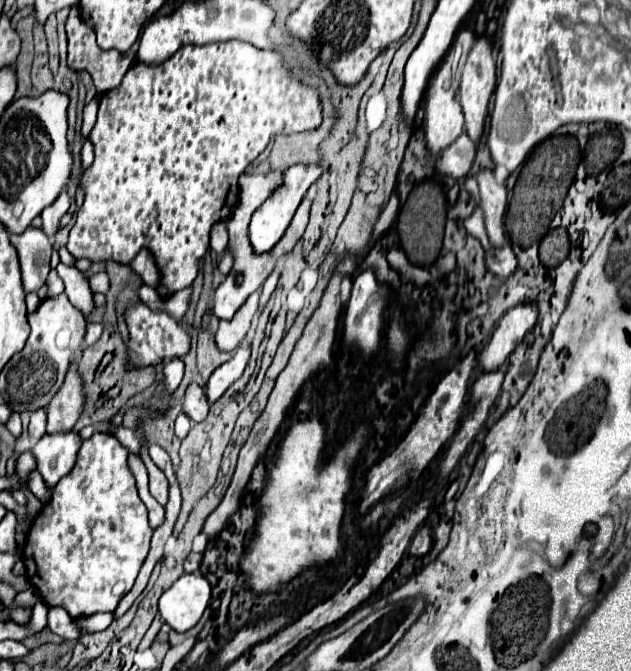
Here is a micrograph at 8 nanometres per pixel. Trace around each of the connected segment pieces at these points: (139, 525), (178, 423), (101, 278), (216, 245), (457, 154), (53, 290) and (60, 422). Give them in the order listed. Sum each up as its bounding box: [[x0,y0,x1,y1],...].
[[23,431,151,617],[175,413,191,439],[88,272,110,294],[211,222,228,255],[435,133,477,179],[46,269,64,297],[45,363,83,433]]

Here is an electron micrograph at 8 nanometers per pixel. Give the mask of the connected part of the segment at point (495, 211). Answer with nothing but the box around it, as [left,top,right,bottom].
[475,169,507,247]

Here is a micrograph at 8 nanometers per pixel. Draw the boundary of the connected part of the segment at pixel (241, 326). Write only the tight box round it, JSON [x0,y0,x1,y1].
[215,291,259,351]

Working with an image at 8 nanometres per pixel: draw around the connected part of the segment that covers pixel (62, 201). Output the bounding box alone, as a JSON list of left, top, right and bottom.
[41,191,69,237]

